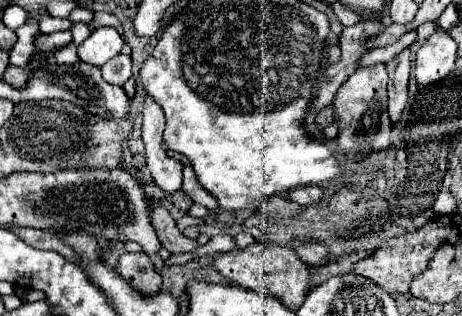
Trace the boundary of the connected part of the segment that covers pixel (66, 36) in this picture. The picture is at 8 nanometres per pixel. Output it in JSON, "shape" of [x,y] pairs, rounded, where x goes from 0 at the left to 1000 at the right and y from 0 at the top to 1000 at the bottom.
{"shape":[[[121,98],[121,104],[108,104],[108,111],[95,111],[95,104],[78,104],[74,117],[74,168],[69,168],[69,187],[78,193],[104,193],[104,180],[143,149],[147,136],[156,130],[156,104],[152,98]]]}

